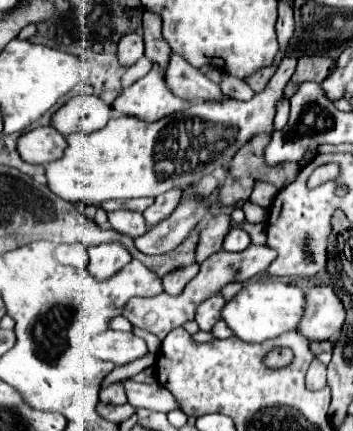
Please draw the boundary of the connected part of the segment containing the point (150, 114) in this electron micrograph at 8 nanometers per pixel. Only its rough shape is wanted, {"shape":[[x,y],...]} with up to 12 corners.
{"shape":[[157,65],[121,91],[111,109],[157,121],[185,109]]}

